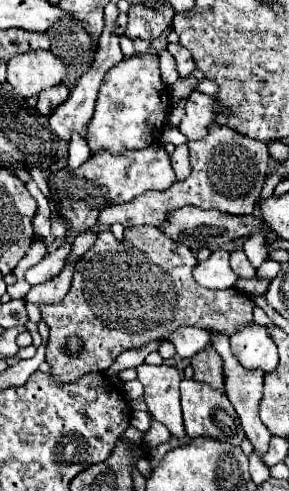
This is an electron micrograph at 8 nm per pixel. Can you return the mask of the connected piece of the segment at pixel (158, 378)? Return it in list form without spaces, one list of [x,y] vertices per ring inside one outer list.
[[[143,364],[137,368],[139,382],[145,392],[143,398],[147,402],[149,414],[167,426],[167,430],[175,438],[185,438],[181,404],[179,404],[179,382],[181,374],[173,366],[149,366]]]

